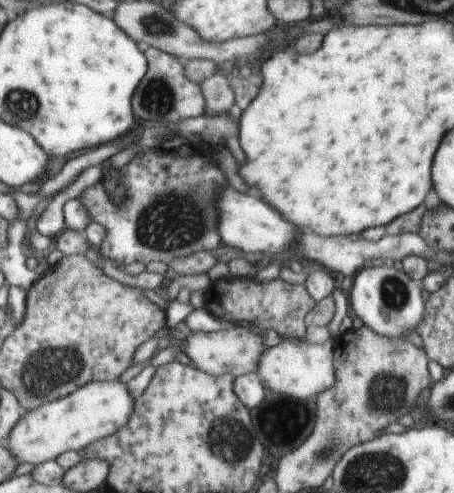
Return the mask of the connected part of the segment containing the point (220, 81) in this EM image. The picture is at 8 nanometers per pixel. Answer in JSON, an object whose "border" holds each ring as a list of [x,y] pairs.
{"border":[[[226,75],[211,76],[199,85],[202,86],[202,92],[206,99],[205,112],[209,117],[222,114],[232,108],[230,99],[233,97],[234,91]]]}

